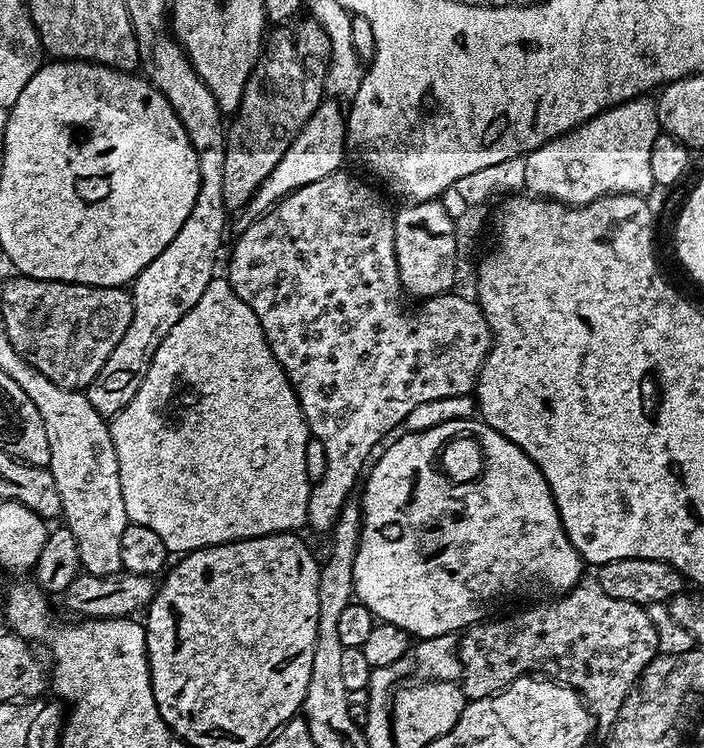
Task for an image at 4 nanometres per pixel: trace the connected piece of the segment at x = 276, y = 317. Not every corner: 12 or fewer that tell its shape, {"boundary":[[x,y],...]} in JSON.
{"boundary":[[341,170],[228,260],[326,471],[331,532],[376,443],[469,395],[475,299],[404,308],[393,209]]}

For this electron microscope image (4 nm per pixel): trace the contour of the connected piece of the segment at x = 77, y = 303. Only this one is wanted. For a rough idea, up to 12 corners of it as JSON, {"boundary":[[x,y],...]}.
{"boundary":[[13,275],[10,346],[87,389],[130,327],[131,291]]}

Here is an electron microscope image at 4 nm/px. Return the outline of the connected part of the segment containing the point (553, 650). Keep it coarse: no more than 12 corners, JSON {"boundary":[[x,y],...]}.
{"boundary":[[595,582],[464,629],[468,700],[539,674],[610,730],[660,652]]}

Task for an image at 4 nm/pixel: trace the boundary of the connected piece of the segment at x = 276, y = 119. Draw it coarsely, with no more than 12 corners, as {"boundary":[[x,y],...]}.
{"boundary":[[316,18],[273,27],[226,132],[222,198],[250,198],[325,99]]}

